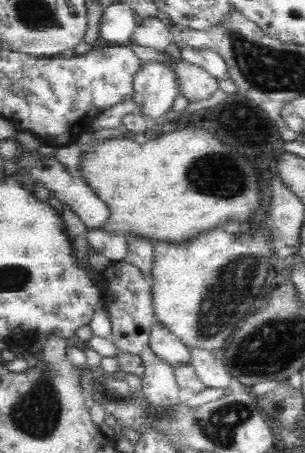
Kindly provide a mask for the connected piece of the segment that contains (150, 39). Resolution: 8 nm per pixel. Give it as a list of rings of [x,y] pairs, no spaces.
[[[148,16],[141,19],[136,25],[132,39],[138,44],[146,45],[159,52],[164,52],[166,47],[173,43],[173,37],[168,26],[159,18]]]

